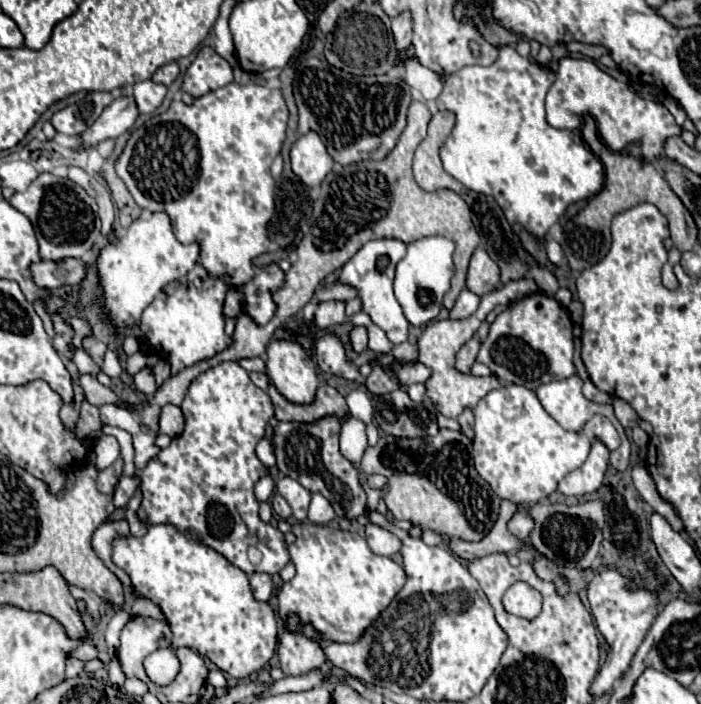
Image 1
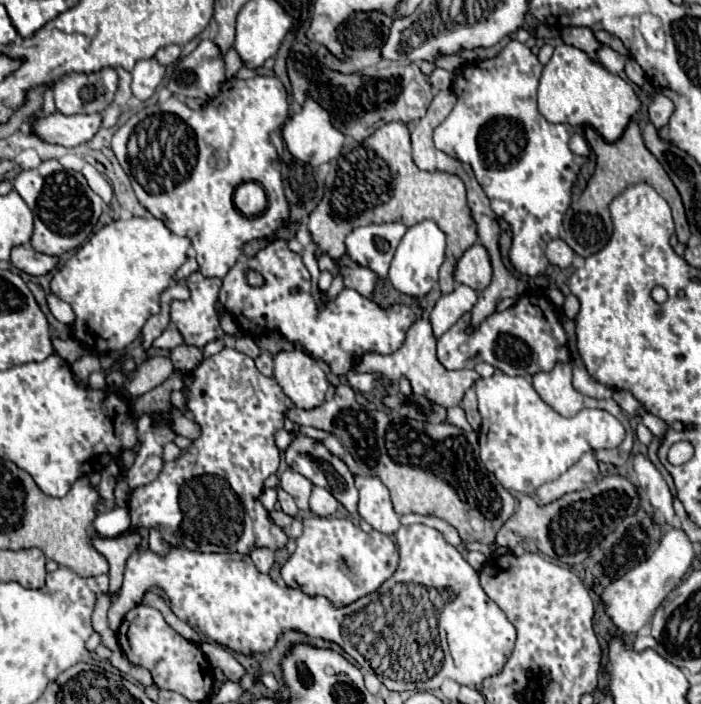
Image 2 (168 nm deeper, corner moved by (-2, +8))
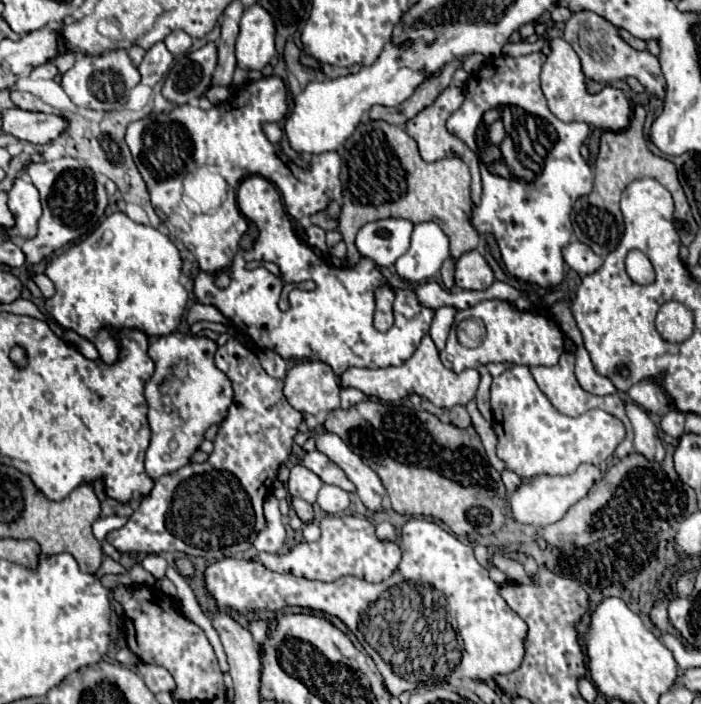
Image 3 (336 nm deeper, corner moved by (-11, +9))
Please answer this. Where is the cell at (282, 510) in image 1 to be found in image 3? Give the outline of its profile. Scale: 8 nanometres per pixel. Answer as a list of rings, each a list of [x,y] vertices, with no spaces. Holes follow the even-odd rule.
[[[295,497],[295,499],[291,501],[291,507],[297,511],[297,515],[299,515],[299,519],[301,519],[303,523],[309,523],[309,521],[313,519],[313,507],[311,507],[311,503]]]

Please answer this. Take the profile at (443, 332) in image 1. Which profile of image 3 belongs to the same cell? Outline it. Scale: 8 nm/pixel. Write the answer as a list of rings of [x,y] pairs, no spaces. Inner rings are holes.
[[[429,335],[423,337],[415,353],[399,367],[385,367],[385,369],[359,369],[351,367],[341,375],[343,387],[355,387],[363,391],[367,397],[377,397],[381,401],[397,401],[403,397],[409,397],[413,393],[429,399],[437,407],[453,407],[453,405],[467,405],[477,391],[479,385],[479,373],[475,369],[465,369],[463,373],[455,373],[451,369],[445,369],[439,351]]]

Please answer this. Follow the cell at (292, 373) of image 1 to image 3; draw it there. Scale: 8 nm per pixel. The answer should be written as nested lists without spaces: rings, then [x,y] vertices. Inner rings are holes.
[[[299,361],[285,377],[283,393],[291,407],[319,415],[339,407],[339,381],[333,369],[321,361]]]

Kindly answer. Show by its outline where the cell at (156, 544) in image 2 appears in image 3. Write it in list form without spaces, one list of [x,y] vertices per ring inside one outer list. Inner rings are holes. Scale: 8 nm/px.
[[[169,566],[165,575],[177,588],[175,601],[179,608],[189,619],[203,629],[215,651],[221,671],[223,671],[223,673],[227,673],[229,671],[229,665],[222,643],[217,632],[213,629],[210,619],[202,612],[192,589],[184,578],[177,573],[175,567]]]

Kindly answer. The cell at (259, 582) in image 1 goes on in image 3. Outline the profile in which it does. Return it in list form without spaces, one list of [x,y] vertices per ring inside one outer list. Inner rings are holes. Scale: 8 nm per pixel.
[[[271,495],[265,501],[265,529],[259,533],[259,537],[253,541],[257,551],[267,551],[267,553],[279,553],[279,549],[285,543],[285,525],[281,521],[279,513],[279,503]]]

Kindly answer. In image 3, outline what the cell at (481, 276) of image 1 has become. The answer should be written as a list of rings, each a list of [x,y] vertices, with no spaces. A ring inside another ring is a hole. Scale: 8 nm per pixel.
[[[469,251],[455,265],[455,285],[461,289],[487,289],[495,281],[491,267],[479,251]]]

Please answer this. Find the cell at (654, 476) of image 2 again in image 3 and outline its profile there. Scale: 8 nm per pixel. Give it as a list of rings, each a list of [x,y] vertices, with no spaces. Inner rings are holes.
[[[625,403],[625,413],[633,425],[635,451],[645,455],[647,459],[655,459],[661,463],[661,459],[665,457],[663,441],[659,439],[657,427],[651,421],[651,417],[647,415],[647,411],[635,403]]]

